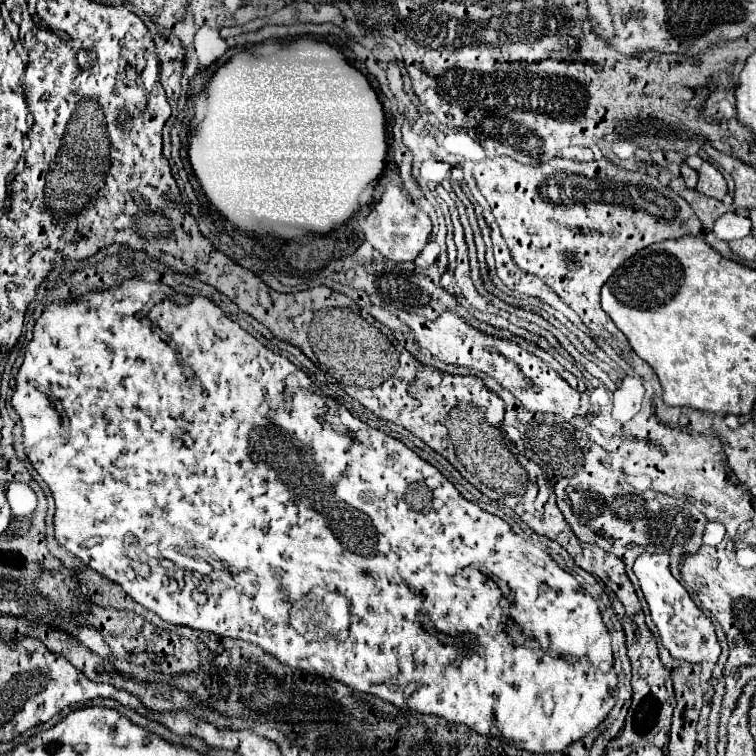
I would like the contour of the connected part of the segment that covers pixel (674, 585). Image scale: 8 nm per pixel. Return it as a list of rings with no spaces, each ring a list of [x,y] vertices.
[[[642,553],[634,563],[634,573],[644,591],[644,599],[648,601],[650,615],[654,625],[658,627],[662,645],[670,651],[674,659],[690,661],[690,663],[716,663],[720,657],[720,643],[714,631],[712,621],[698,609],[688,591],[672,577],[670,573],[670,557],[668,555],[650,555]]]

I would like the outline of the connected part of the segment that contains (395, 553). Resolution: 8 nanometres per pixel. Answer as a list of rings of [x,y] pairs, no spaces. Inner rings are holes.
[[[126,279],[114,289],[88,291],[78,301],[54,301],[46,305],[42,315],[36,319],[34,337],[24,351],[26,357],[22,371],[60,401],[62,419],[68,421],[70,427],[70,437],[62,447],[60,457],[50,459],[50,463],[34,465],[34,469],[44,477],[56,503],[56,541],[72,555],[80,557],[88,567],[122,585],[136,603],[158,613],[168,623],[188,625],[220,637],[246,639],[260,645],[264,651],[270,651],[276,659],[282,659],[282,663],[294,669],[342,681],[354,691],[376,697],[378,691],[382,691],[384,701],[400,709],[438,715],[454,723],[468,725],[480,735],[502,737],[504,741],[532,753],[564,751],[570,743],[584,739],[592,729],[596,729],[616,705],[614,691],[618,687],[618,677],[614,675],[612,634],[604,625],[602,613],[592,595],[586,593],[580,583],[544,549],[510,533],[510,525],[506,521],[466,501],[434,465],[420,459],[402,441],[368,427],[336,399],[318,393],[302,369],[264,347],[256,337],[226,317],[214,301],[194,295],[188,303],[182,303],[176,297],[184,297],[184,293],[178,293],[160,281],[148,283],[142,279]],[[184,365],[188,365],[192,373],[186,375]],[[480,563],[486,571],[494,571],[494,575],[502,575],[502,579],[510,579],[510,583],[514,583],[514,595],[510,597],[514,603],[514,621],[518,621],[524,631],[538,641],[540,649],[532,651],[526,645],[516,643],[506,633],[502,621],[506,597],[494,577],[480,571]],[[414,583],[434,583],[434,599],[418,599],[420,611],[414,607]],[[418,613],[428,615],[438,639],[422,629]],[[448,637],[454,639],[454,657],[452,649],[444,645]],[[440,643],[444,645],[442,657]]]

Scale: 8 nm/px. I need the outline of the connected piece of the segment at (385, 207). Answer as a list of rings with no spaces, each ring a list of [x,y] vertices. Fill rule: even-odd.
[[[390,183],[384,189],[382,199],[368,213],[368,217],[360,219],[360,229],[364,231],[364,239],[372,243],[372,247],[378,249],[386,259],[396,263],[406,263],[406,261],[414,261],[416,255],[428,243],[432,223],[430,223],[430,217],[422,209],[418,209],[398,185]]]

